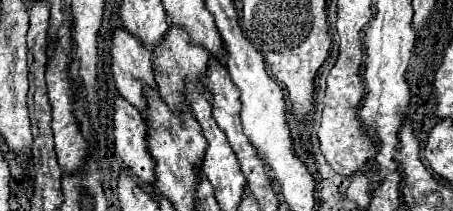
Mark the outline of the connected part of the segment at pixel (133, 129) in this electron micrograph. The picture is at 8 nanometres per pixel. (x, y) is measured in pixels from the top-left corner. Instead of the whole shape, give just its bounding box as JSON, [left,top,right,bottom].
[114,97,156,185]

